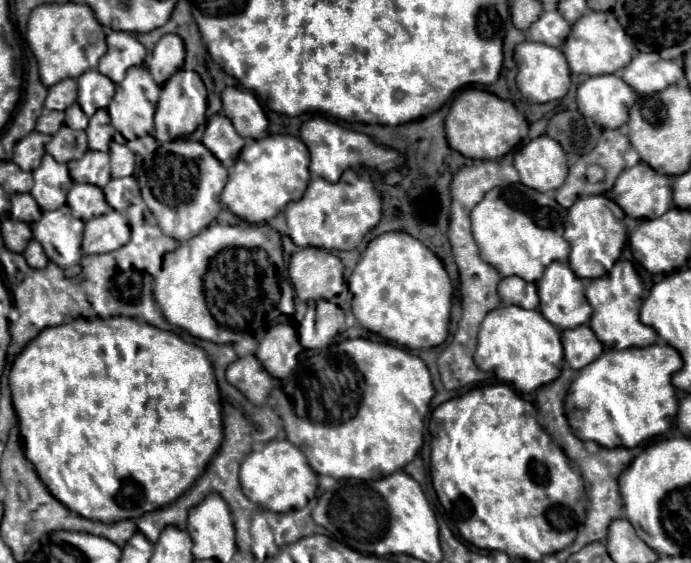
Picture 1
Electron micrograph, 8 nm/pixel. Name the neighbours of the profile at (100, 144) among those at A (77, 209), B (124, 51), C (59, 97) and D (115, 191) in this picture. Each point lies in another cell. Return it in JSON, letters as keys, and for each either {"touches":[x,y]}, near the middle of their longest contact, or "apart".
{"A":"apart","B":"apart","C":"apart","D":"apart"}

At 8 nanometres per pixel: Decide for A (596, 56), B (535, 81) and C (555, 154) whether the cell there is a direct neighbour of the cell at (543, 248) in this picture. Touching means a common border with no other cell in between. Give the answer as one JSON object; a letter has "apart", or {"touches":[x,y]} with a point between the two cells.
{"A":"apart","B":"apart","C":"apart"}

